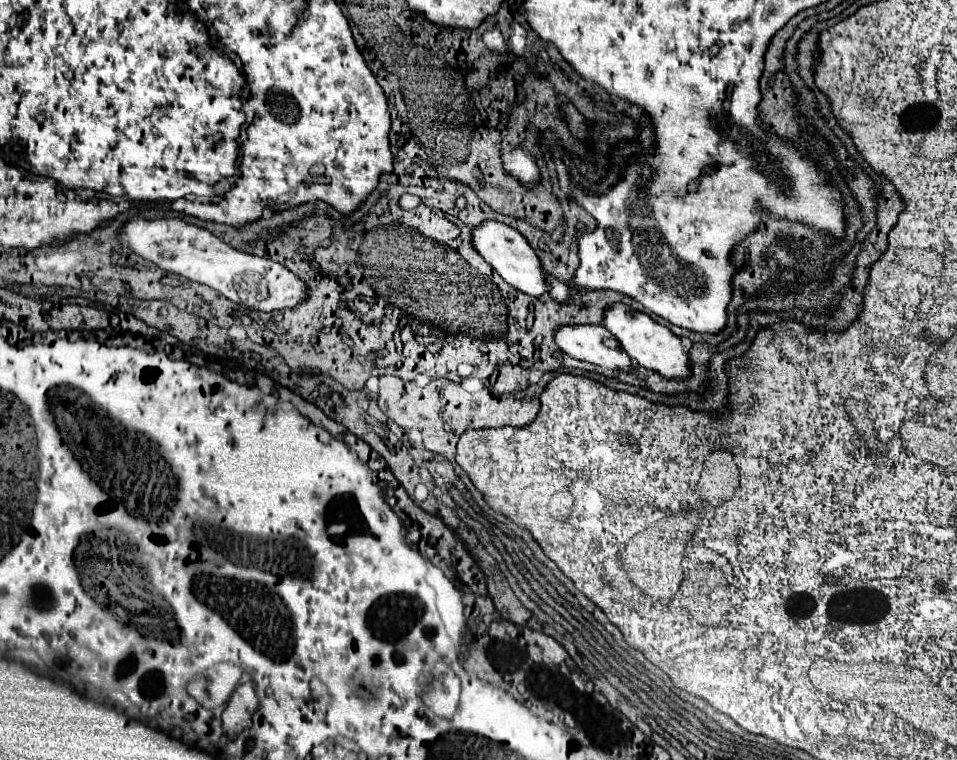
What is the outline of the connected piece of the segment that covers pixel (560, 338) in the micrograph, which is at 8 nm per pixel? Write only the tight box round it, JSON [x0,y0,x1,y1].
[553,324,631,370]

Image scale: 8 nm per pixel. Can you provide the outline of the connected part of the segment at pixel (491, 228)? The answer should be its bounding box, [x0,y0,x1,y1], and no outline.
[471,220,547,296]

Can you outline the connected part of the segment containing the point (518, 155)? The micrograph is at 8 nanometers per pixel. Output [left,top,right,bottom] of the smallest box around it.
[503,150,539,184]

